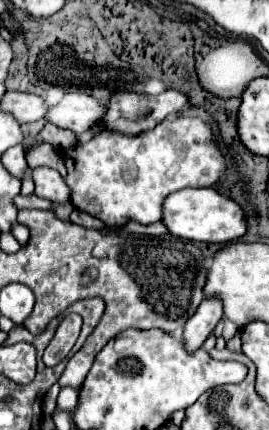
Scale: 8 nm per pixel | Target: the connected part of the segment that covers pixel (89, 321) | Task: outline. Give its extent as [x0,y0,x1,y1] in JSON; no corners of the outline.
[65,298,105,352]

